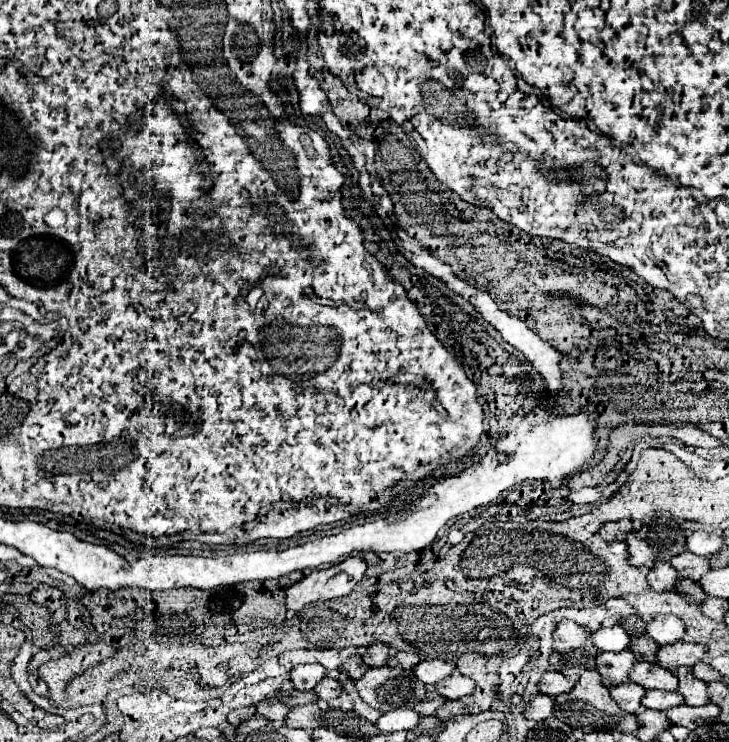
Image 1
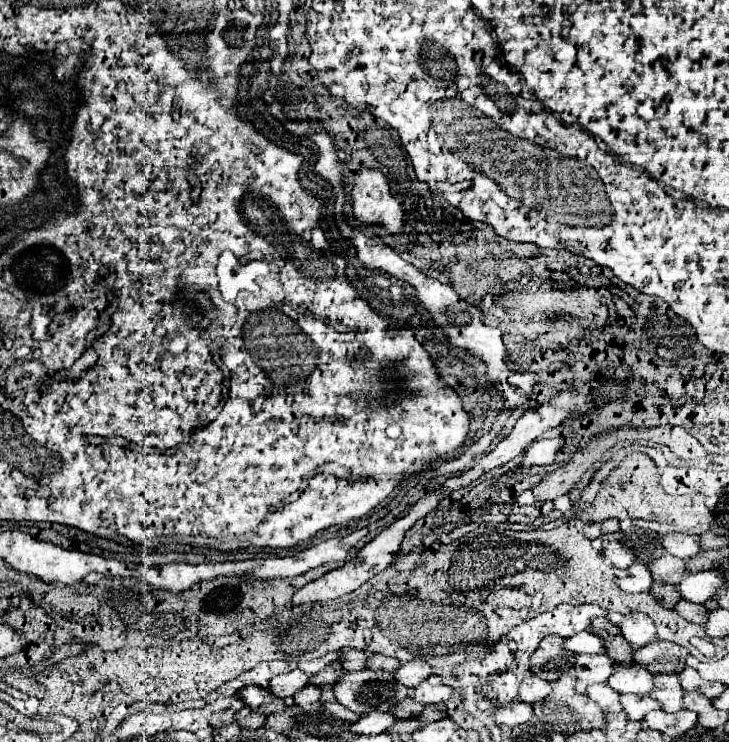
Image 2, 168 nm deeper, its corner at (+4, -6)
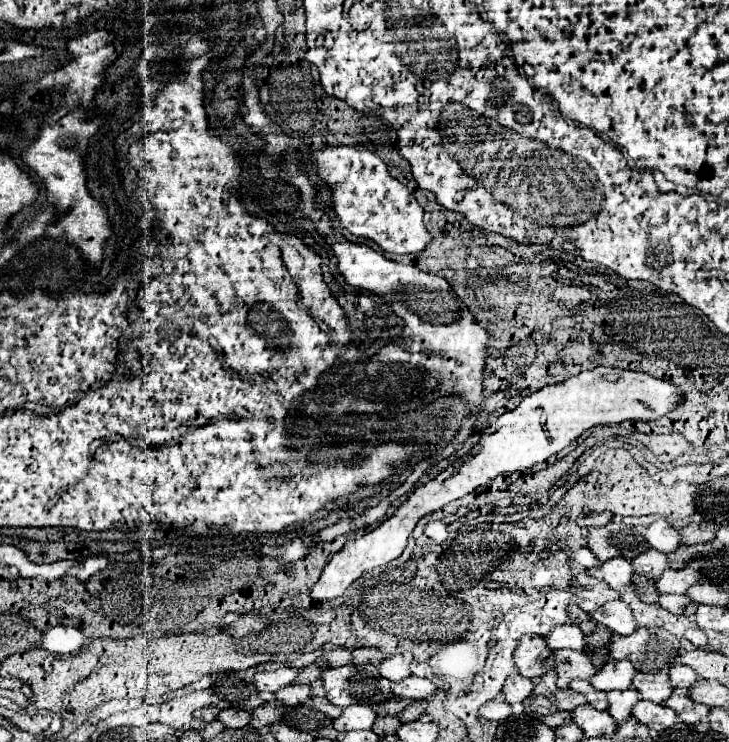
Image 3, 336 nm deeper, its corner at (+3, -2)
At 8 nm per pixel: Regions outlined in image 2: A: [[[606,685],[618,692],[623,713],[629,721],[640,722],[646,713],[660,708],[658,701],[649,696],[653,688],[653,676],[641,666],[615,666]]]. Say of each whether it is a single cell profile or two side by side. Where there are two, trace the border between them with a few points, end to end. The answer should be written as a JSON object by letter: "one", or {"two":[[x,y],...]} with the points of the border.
{"A":{"two":[[619,694],[635,693],[648,695]]}}

